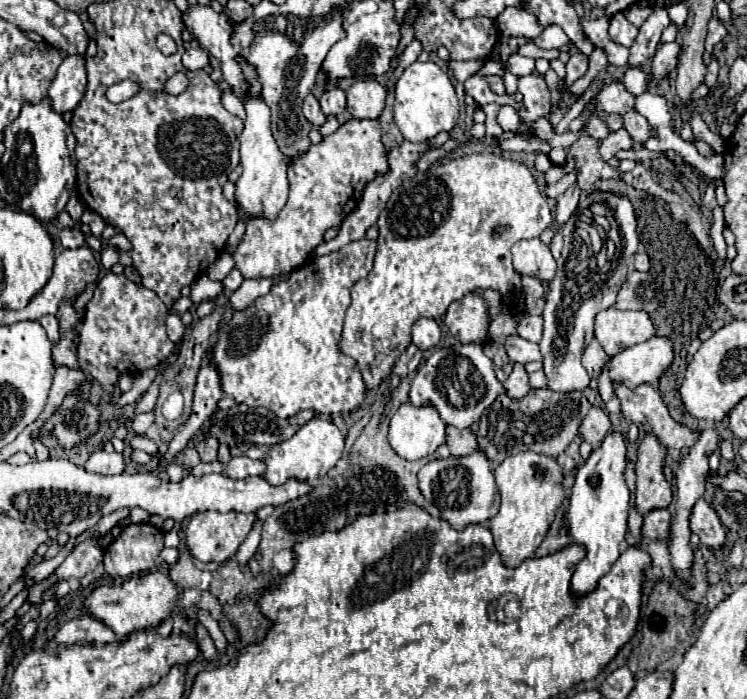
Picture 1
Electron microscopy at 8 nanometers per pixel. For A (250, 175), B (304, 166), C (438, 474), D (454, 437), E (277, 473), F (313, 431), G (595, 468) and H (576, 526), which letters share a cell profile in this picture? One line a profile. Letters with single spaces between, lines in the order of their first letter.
A
B
C
D
E F
G H

